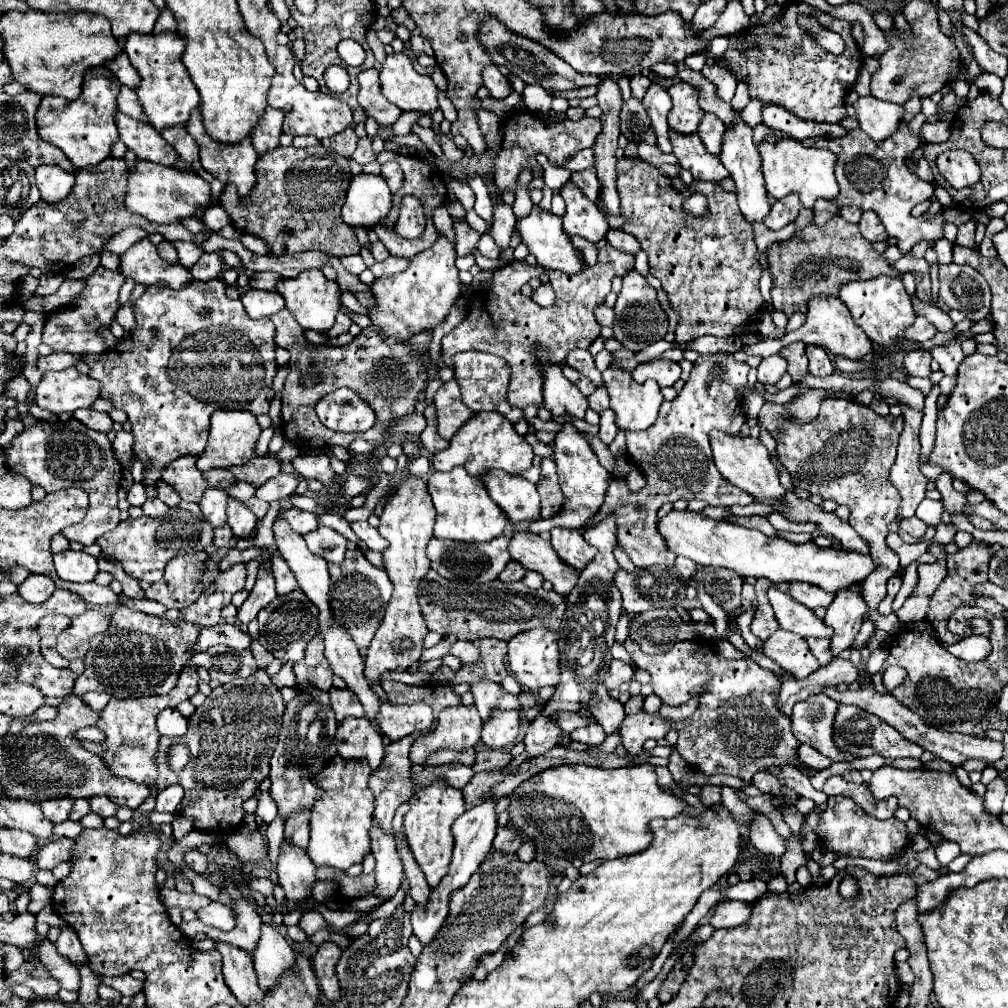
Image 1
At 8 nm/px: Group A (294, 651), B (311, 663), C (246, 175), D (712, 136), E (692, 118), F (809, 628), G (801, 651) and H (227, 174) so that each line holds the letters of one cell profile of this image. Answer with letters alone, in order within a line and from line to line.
A
B
C H
D
E
F
G

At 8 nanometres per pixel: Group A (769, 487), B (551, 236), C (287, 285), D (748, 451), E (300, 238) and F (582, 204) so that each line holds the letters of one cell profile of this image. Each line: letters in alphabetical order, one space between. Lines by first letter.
A D
B
C
E
F

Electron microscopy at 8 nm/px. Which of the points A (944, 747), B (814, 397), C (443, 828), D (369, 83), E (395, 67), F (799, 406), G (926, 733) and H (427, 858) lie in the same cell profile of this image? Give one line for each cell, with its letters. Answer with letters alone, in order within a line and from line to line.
A G
B F
C H
D
E

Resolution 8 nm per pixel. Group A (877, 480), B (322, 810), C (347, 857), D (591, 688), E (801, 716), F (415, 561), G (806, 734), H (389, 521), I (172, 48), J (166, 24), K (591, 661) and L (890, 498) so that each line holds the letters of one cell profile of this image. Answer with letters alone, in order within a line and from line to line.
A L
B C
D K
E G
F H
I
J

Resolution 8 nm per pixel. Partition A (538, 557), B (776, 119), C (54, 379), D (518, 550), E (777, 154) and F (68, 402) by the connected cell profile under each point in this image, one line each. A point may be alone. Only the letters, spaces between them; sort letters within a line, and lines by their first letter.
A D
B
C F
E

